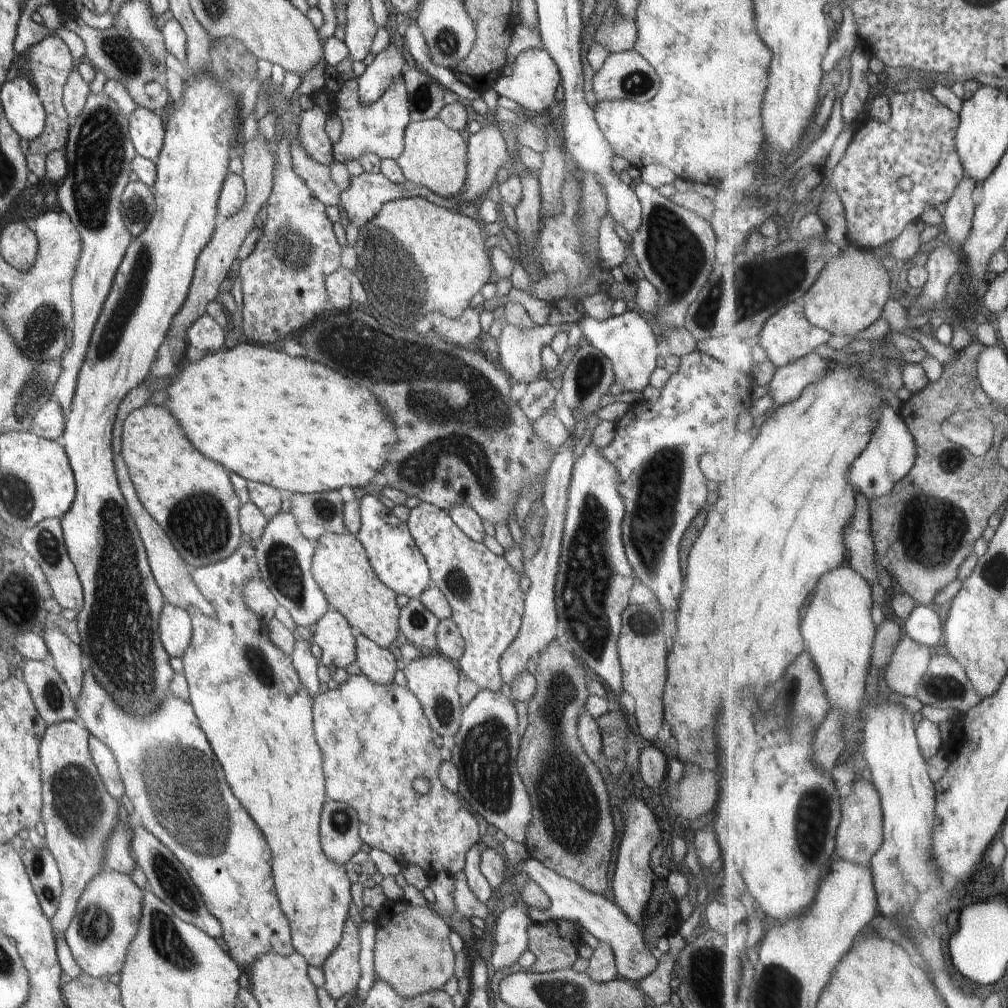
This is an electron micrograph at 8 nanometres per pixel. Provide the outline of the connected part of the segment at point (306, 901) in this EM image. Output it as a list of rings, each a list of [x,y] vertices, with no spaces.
[[[244,537],[228,558],[191,569],[194,584],[212,604],[216,614],[215,618],[210,618],[196,607],[186,609],[190,615],[192,636],[186,652],[181,656],[183,674],[189,684],[189,703],[200,718],[199,725],[226,772],[229,787],[244,804],[270,845],[275,891],[290,925],[295,952],[299,952],[309,965],[321,968],[342,938],[348,906],[352,902],[351,882],[345,868],[331,861],[321,847],[319,822],[328,798],[322,753],[312,730],[313,696],[301,681],[291,657],[270,640],[268,626],[249,609],[243,599],[245,584],[250,579],[259,578],[256,548],[249,542],[250,539]]]

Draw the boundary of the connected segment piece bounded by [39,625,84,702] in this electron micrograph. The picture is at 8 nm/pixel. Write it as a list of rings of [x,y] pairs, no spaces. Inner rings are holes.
[[[56,625],[40,628],[39,632],[49,650],[49,663],[62,677],[69,688],[69,695],[76,702],[84,676],[81,648],[64,635]]]

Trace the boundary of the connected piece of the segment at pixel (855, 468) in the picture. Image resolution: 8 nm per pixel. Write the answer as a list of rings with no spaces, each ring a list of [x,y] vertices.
[[[887,404],[883,408],[883,417],[880,418],[879,427],[876,428],[870,446],[864,454],[852,465],[849,479],[858,486],[863,496],[872,503],[888,496],[896,485],[906,478],[919,457],[916,437],[906,424],[906,421]]]

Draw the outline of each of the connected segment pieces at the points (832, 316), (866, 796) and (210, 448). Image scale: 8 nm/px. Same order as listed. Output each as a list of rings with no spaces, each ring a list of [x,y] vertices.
[[[854,244],[843,255],[828,263],[818,282],[803,303],[810,322],[832,335],[856,336],[870,328],[884,314],[884,306],[892,298],[892,276],[874,249],[861,249]]]
[[[858,779],[850,795],[843,800],[843,819],[839,826],[836,858],[858,861],[872,867],[873,858],[885,844],[885,810],[880,791],[873,781]]]
[[[240,343],[233,348],[222,348],[213,354],[210,352],[200,361],[190,362],[185,360],[179,366],[180,373],[171,378],[171,382],[166,388],[168,399],[164,402],[164,406],[178,421],[186,438],[196,449],[204,456],[221,464],[227,471],[235,472],[247,481],[256,481],[273,486],[287,495],[291,493],[309,495],[326,491],[339,492],[342,486],[364,488],[372,482],[372,478],[376,474],[383,472],[382,466],[386,464],[386,460],[388,460],[397,443],[396,428],[392,426],[390,418],[386,416],[386,410],[382,410],[378,400],[366,388],[362,388],[360,384],[348,380],[340,372],[334,372],[334,370],[330,370],[330,368],[318,364],[318,362],[312,362],[312,360],[306,360],[306,358],[290,358],[284,352],[278,354],[278,350],[268,350],[268,348],[256,346],[254,343]]]

